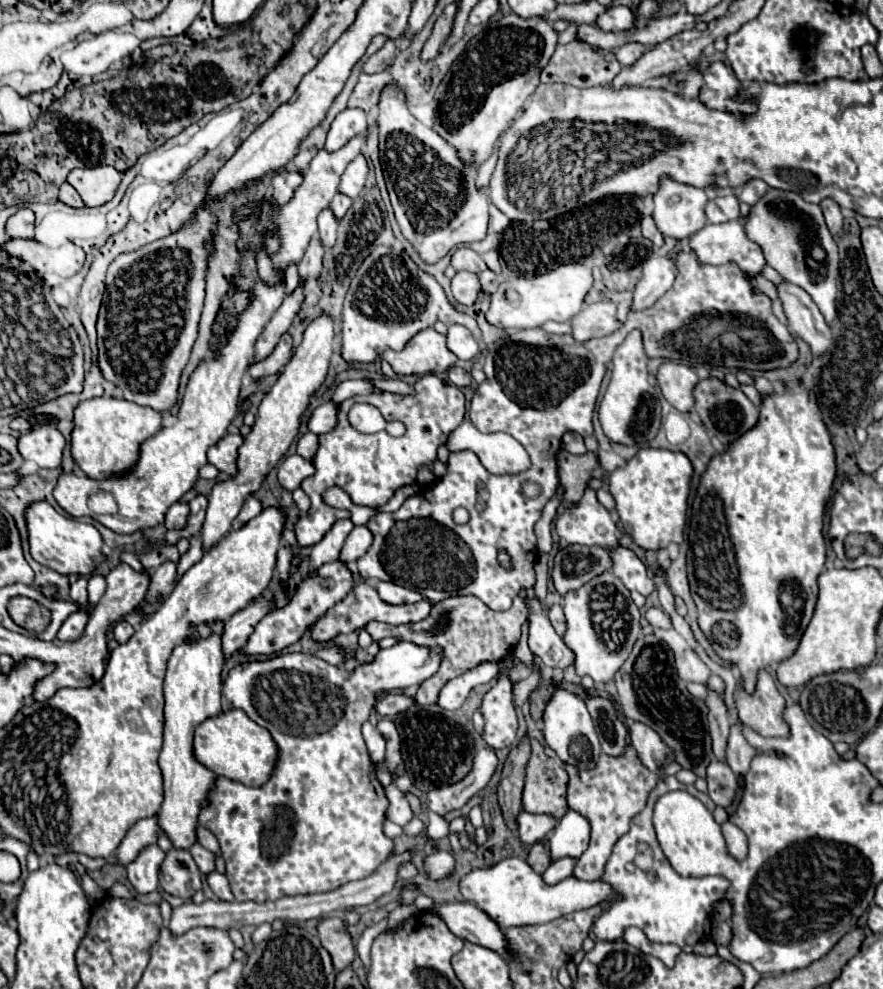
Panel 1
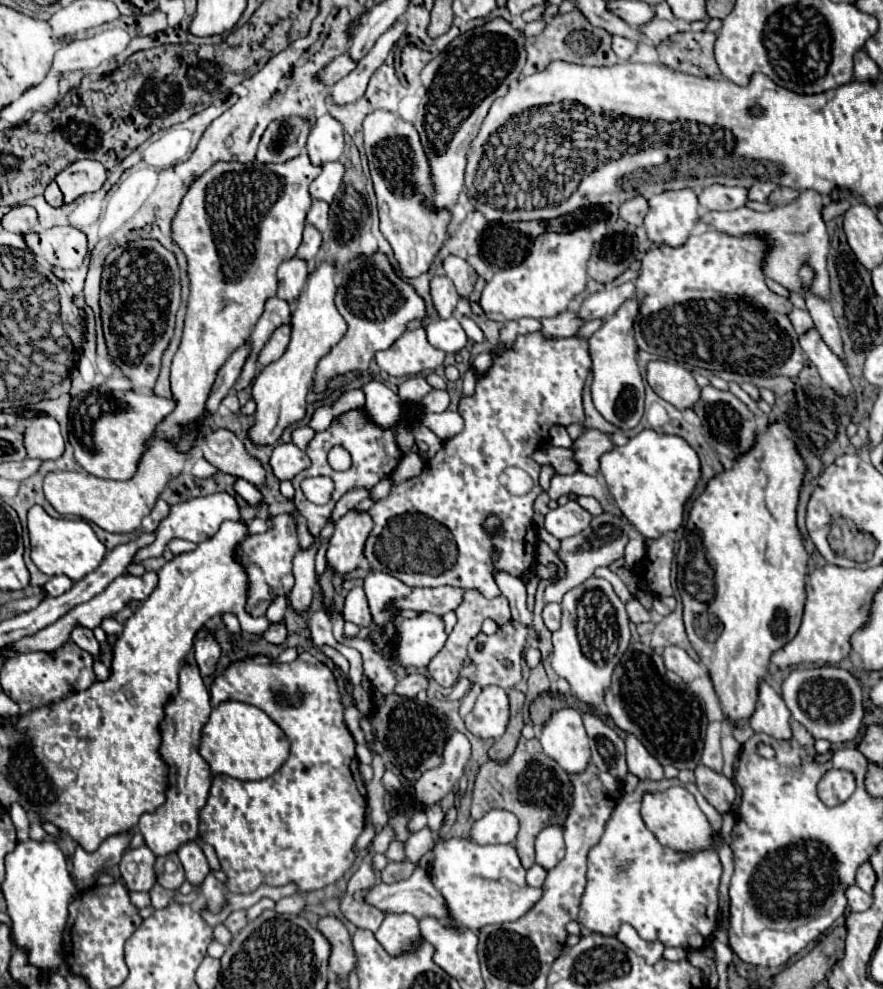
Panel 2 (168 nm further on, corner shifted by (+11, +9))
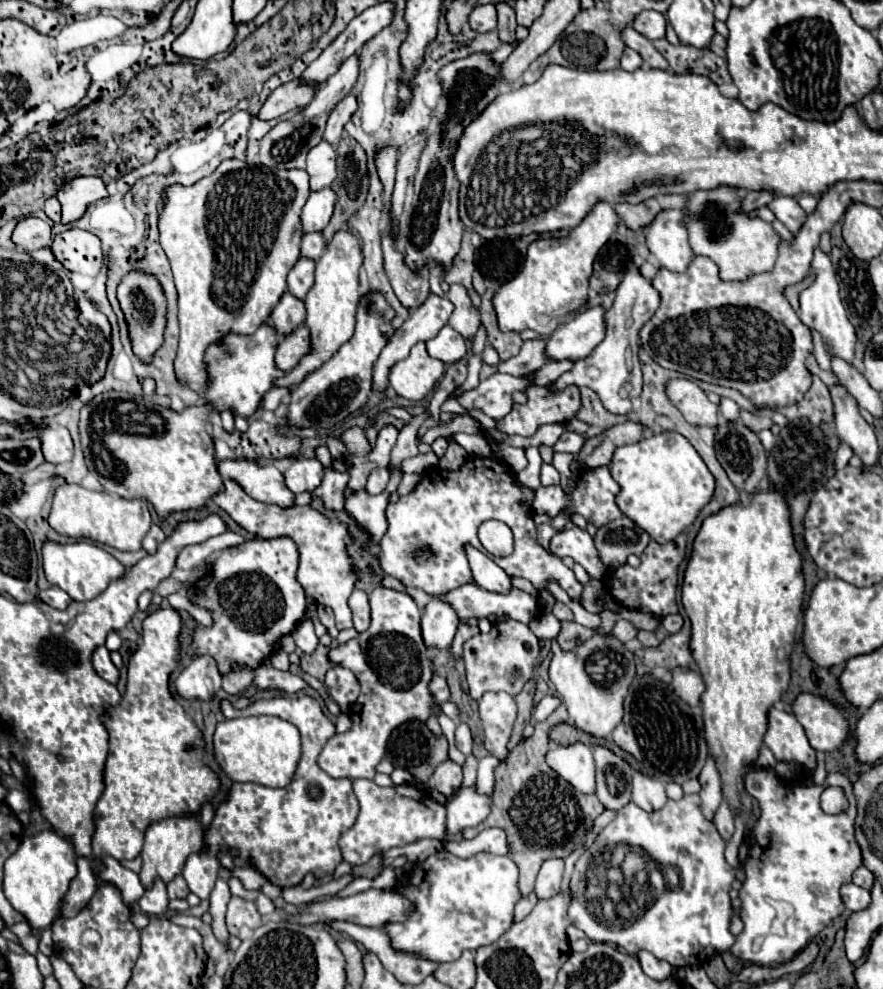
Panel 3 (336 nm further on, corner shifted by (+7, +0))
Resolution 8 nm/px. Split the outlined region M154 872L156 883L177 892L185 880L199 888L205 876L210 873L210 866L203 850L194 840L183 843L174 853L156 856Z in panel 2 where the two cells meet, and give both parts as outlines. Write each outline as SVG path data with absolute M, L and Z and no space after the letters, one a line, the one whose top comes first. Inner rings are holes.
M194 840L180 845L176 853L183 865L186 880L195 888L199 888L205 876L210 873L210 866L203 850Z
M176 852L156 856L154 872L156 883L174 892L177 892L186 880L183 865L179 862L179 856L177 856Z

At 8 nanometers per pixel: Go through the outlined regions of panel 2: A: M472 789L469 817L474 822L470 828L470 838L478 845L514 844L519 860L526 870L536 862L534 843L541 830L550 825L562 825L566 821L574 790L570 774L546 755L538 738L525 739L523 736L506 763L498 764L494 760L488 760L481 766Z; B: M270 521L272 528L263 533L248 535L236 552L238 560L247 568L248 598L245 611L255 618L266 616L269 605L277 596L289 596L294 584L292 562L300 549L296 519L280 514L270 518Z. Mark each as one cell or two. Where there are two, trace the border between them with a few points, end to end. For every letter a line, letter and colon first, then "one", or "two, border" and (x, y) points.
A: two, border (474, 820), (490, 809), (502, 808), (509, 810), (515, 815), (519, 826), (514, 843)
B: one

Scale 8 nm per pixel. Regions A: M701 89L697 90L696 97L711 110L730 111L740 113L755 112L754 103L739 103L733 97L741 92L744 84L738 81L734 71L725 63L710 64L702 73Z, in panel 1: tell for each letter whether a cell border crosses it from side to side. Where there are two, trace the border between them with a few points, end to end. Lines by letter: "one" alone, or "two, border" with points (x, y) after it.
A: one

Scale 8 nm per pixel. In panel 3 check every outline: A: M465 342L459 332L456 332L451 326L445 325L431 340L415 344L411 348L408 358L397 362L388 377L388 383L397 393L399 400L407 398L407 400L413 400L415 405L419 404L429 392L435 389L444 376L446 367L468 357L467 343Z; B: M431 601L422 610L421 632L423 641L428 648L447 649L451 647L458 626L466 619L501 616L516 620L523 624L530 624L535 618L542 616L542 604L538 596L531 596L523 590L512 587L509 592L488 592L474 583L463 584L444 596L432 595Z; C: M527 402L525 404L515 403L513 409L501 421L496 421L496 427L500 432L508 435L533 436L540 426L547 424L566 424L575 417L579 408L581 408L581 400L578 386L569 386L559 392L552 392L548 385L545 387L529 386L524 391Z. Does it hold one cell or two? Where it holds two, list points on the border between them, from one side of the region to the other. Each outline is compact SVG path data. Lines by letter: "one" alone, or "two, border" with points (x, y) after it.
A: two, border (426, 343), (426, 351), (446, 366)
B: two, border (443, 596), (453, 609), (462, 621)
C: one

